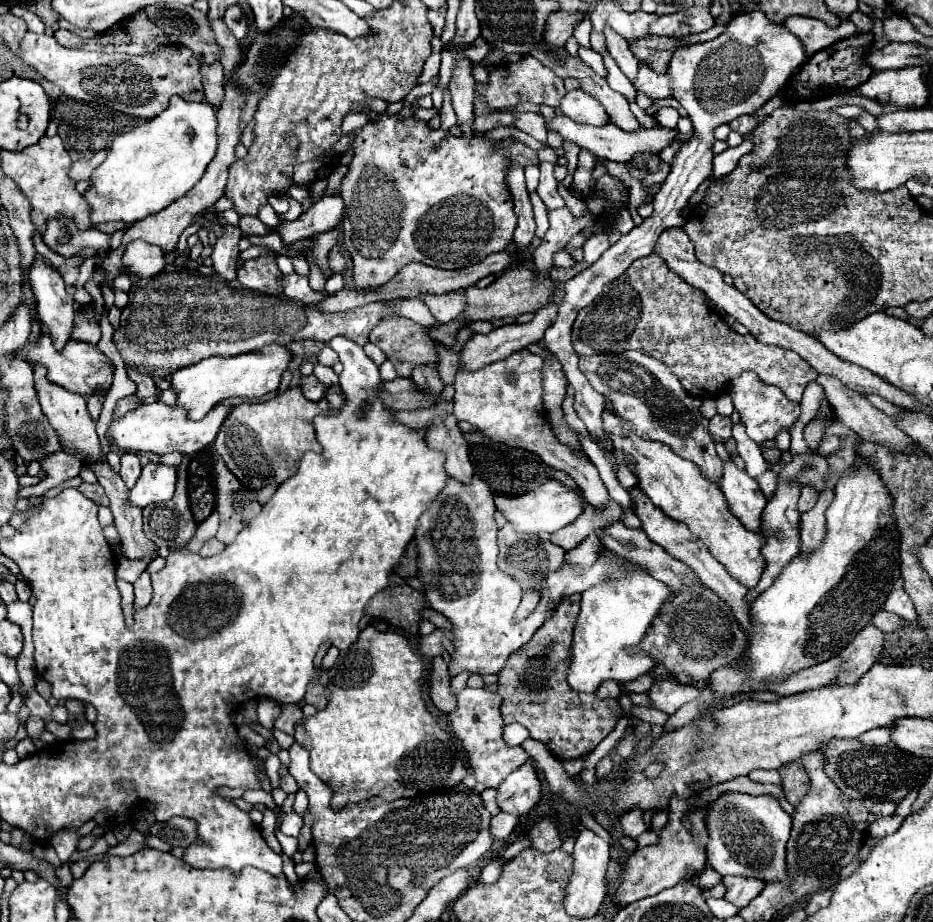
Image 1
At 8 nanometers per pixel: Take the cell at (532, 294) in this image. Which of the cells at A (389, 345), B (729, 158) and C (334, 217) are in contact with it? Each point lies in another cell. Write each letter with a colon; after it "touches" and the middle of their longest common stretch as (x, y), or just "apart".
A: touches (428, 335)
B: apart
C: apart

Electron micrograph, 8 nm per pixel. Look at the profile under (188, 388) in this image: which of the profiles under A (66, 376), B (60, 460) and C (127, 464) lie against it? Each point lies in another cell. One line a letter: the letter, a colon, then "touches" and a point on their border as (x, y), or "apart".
A: apart
B: apart
C: apart

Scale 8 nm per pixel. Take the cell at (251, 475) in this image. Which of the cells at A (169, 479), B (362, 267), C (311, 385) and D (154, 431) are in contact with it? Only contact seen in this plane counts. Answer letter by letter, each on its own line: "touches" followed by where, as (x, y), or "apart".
A: apart
B: apart
C: touches (308, 398)
D: touches (220, 426)

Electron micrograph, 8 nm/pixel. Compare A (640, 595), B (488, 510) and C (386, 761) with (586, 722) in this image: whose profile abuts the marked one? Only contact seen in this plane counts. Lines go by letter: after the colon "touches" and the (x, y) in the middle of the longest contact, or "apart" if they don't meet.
A: touches (571, 651)
B: touches (521, 646)
C: apart

